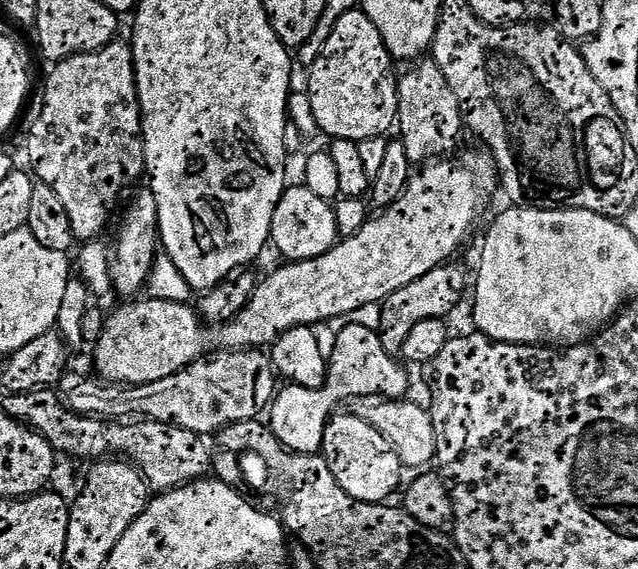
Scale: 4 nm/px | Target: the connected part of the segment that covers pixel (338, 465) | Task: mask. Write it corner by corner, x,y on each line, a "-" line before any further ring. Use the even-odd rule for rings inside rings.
338,412
331,417
326,423
320,454
325,458
332,476
336,476
340,488
361,502
385,503
393,499
390,497
397,492
398,485
399,490
403,485
404,467
392,444
388,444
388,440
384,440
372,424
364,424
364,420
355,414

